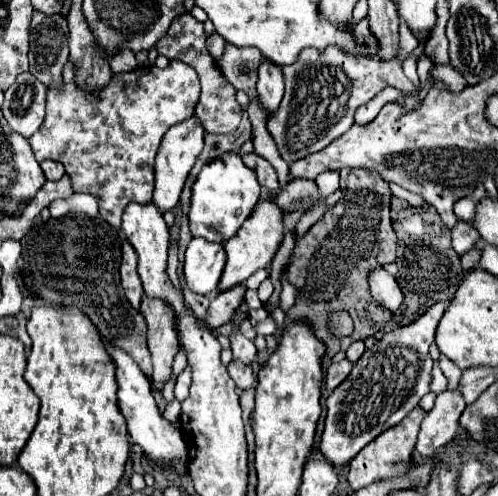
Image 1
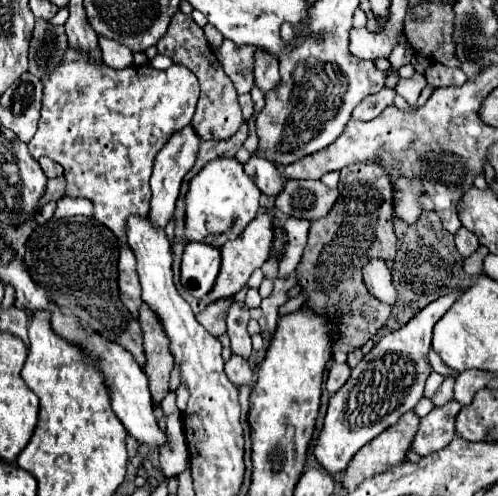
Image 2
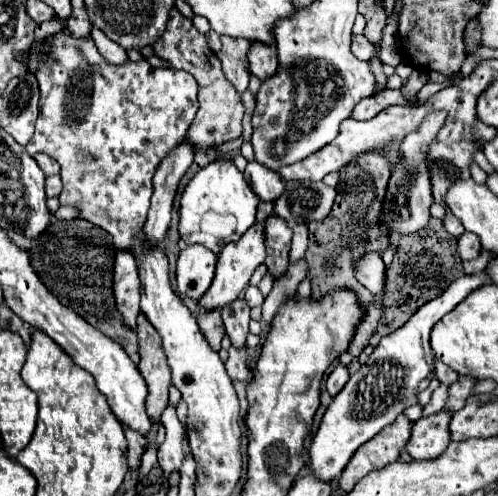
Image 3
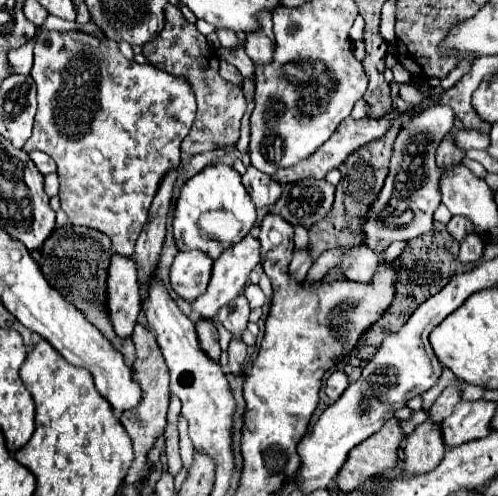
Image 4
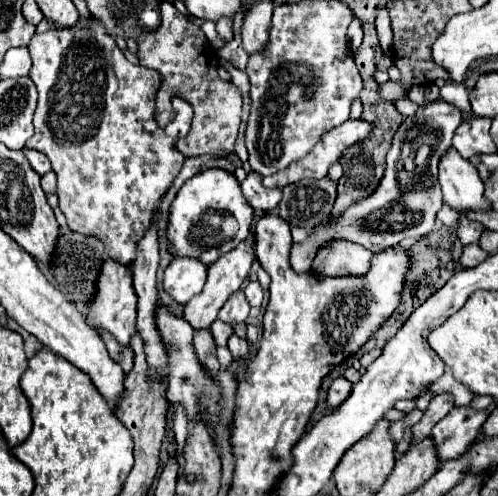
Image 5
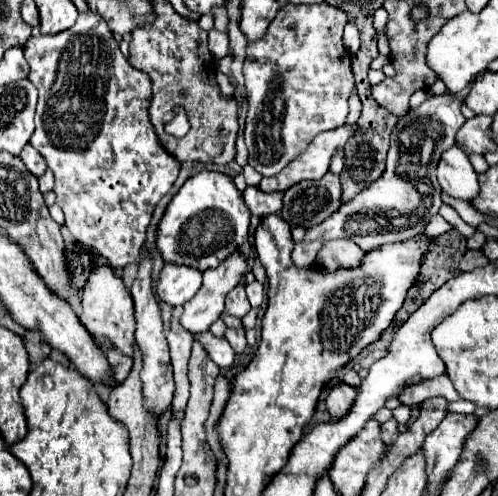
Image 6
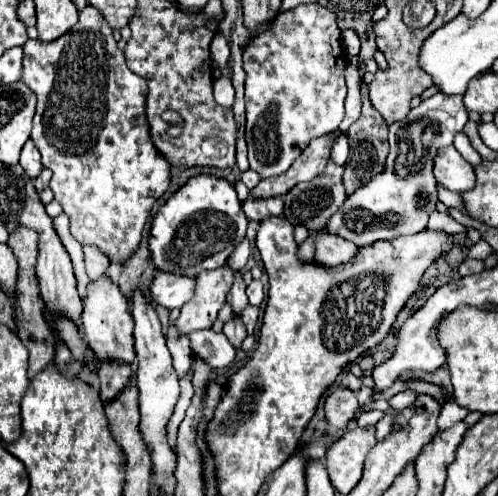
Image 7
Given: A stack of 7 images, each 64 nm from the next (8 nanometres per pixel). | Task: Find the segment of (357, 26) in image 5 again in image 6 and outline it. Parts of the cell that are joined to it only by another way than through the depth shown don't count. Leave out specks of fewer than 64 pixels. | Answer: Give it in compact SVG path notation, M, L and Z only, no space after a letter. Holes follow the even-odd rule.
M348 24L348 26L344 28L344 46L348 48L350 54L356 54L358 48L360 48L360 34L358 34L358 30L354 28L354 24Z

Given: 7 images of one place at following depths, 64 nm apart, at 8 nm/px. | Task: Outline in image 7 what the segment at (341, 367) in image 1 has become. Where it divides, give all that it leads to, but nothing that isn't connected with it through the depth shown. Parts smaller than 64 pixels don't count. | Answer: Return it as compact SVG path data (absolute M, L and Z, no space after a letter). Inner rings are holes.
M336 388L328 394L324 402L324 414L330 426L338 430L346 430L348 422L352 422L360 412L360 404L356 394L348 388Z

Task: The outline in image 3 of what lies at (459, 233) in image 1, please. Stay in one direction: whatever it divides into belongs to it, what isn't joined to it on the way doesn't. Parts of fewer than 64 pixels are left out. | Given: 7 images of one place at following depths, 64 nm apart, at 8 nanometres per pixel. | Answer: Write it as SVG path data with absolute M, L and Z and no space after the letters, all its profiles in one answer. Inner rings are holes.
M464 232L458 238L458 254L462 260L474 260L480 254L480 250L482 250L480 240L472 232Z

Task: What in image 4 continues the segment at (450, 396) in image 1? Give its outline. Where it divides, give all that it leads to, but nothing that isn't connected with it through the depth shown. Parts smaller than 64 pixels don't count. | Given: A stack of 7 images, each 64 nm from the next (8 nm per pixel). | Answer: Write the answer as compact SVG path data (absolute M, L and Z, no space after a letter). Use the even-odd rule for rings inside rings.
M424 422L408 436L408 442L404 448L406 456L398 470L404 476L416 476L416 474L430 472L432 468L440 464L440 460L444 458L444 452L446 448L440 438L440 426Z

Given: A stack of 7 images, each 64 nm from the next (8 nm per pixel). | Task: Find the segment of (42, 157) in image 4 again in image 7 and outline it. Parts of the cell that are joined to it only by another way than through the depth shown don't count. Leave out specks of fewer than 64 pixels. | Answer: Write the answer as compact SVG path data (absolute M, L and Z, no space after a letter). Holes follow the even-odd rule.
M28 140L22 148L22 156L20 156L20 166L24 170L24 174L28 178L36 178L38 172L42 170L42 162L40 162L40 152L36 150L34 142Z

